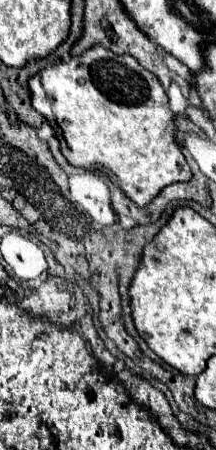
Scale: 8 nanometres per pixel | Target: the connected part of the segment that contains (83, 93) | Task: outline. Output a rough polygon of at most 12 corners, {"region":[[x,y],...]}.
{"region":[[100,45],[30,79],[64,157],[138,207],[190,181],[156,75]]}

